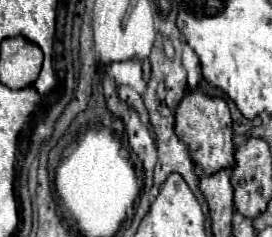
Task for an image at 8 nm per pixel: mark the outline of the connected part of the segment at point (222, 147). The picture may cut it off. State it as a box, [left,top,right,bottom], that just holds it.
[176,89,234,175]

